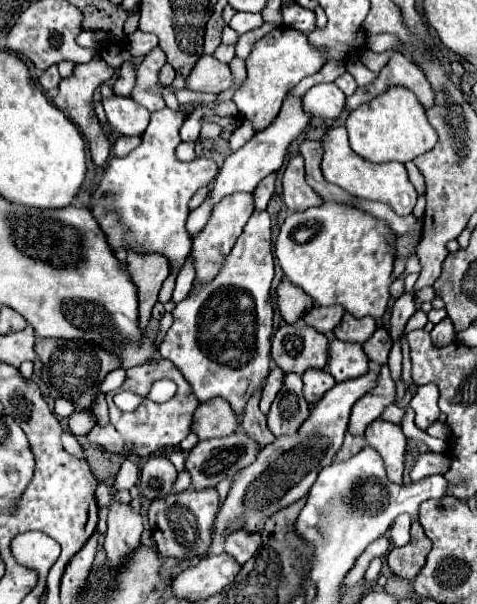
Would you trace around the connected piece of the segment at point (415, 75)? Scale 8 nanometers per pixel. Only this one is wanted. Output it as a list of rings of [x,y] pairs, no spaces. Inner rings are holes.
[[[396,52],[372,84],[368,84],[364,88],[358,88],[352,96],[346,98],[346,108],[344,110],[352,112],[360,104],[370,102],[372,98],[380,96],[384,90],[388,90],[392,86],[402,86],[402,88],[412,90],[426,110],[434,106],[434,90],[428,84],[424,72],[420,68],[416,68],[416,64],[412,64],[410,58]]]

